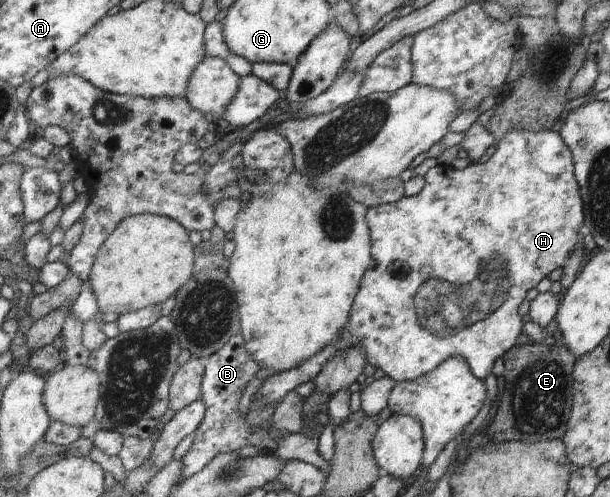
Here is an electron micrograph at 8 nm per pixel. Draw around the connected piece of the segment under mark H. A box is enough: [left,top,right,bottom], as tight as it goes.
[258,130,586,408]

